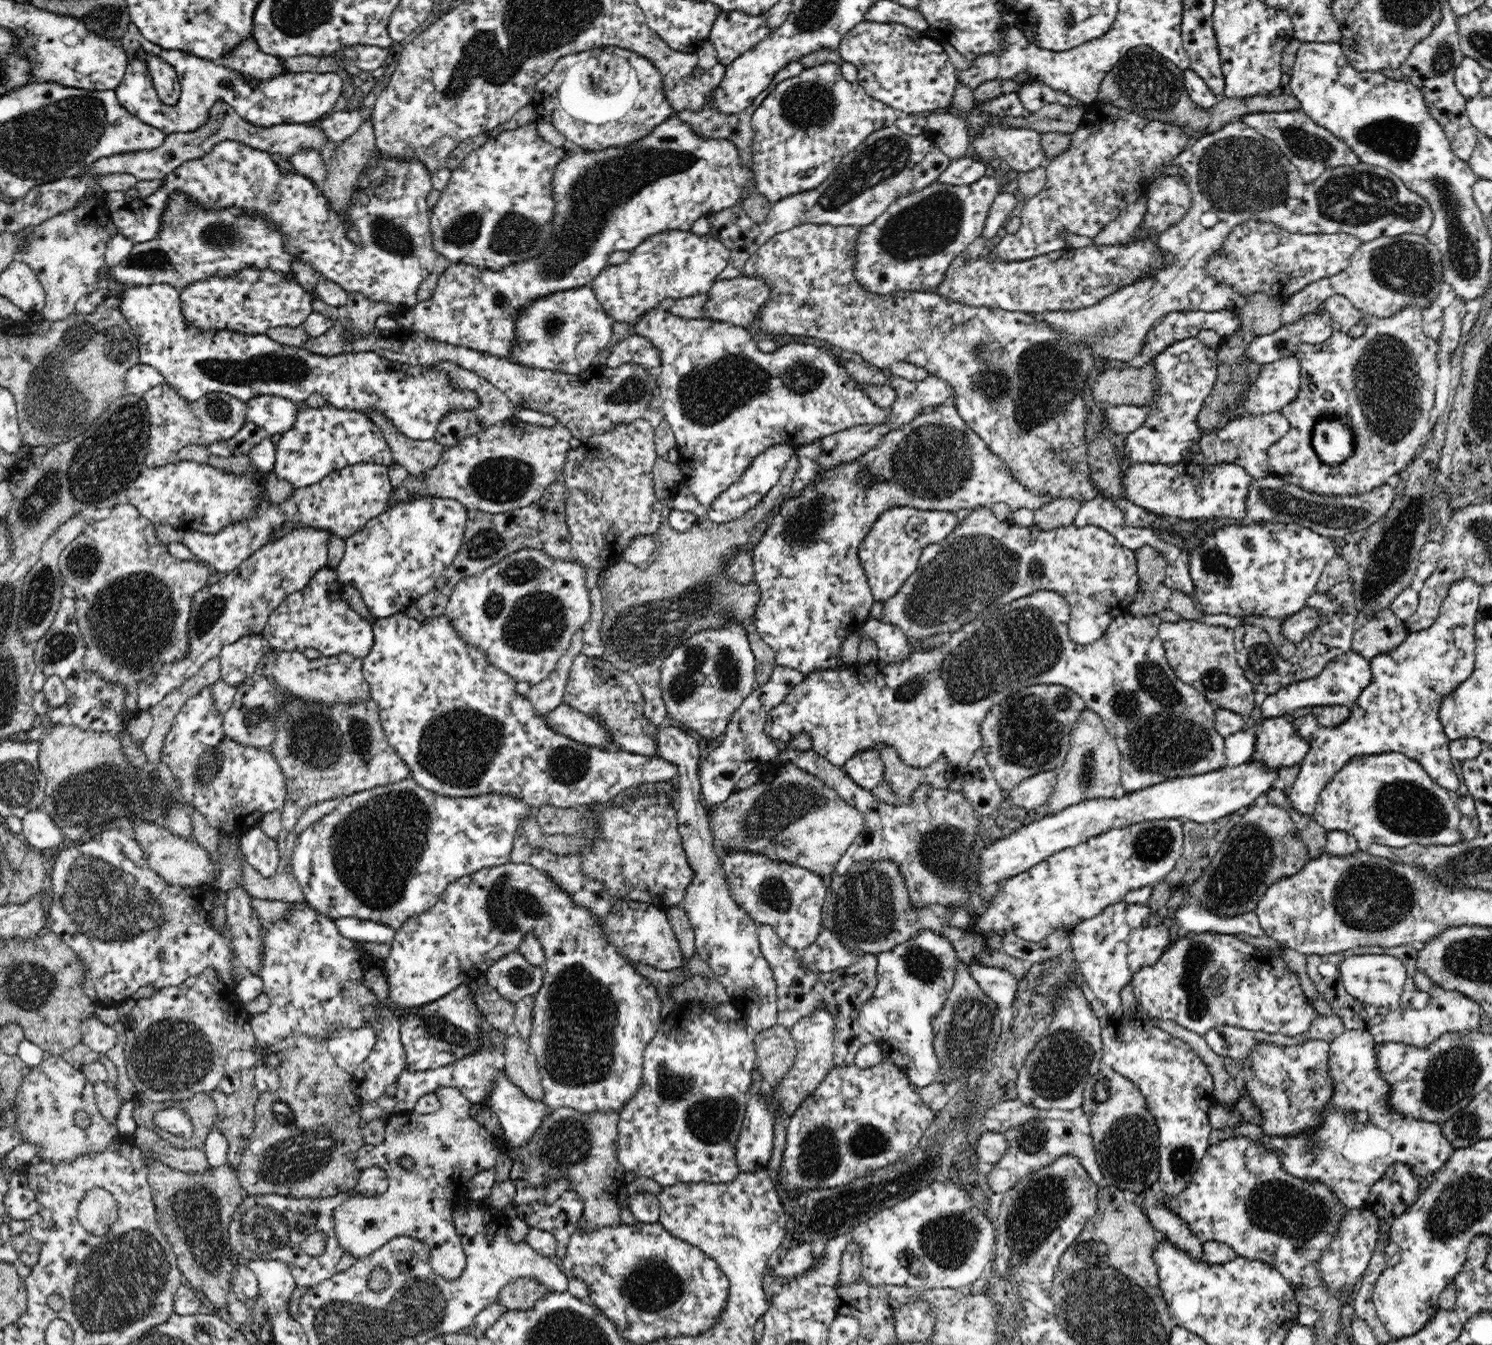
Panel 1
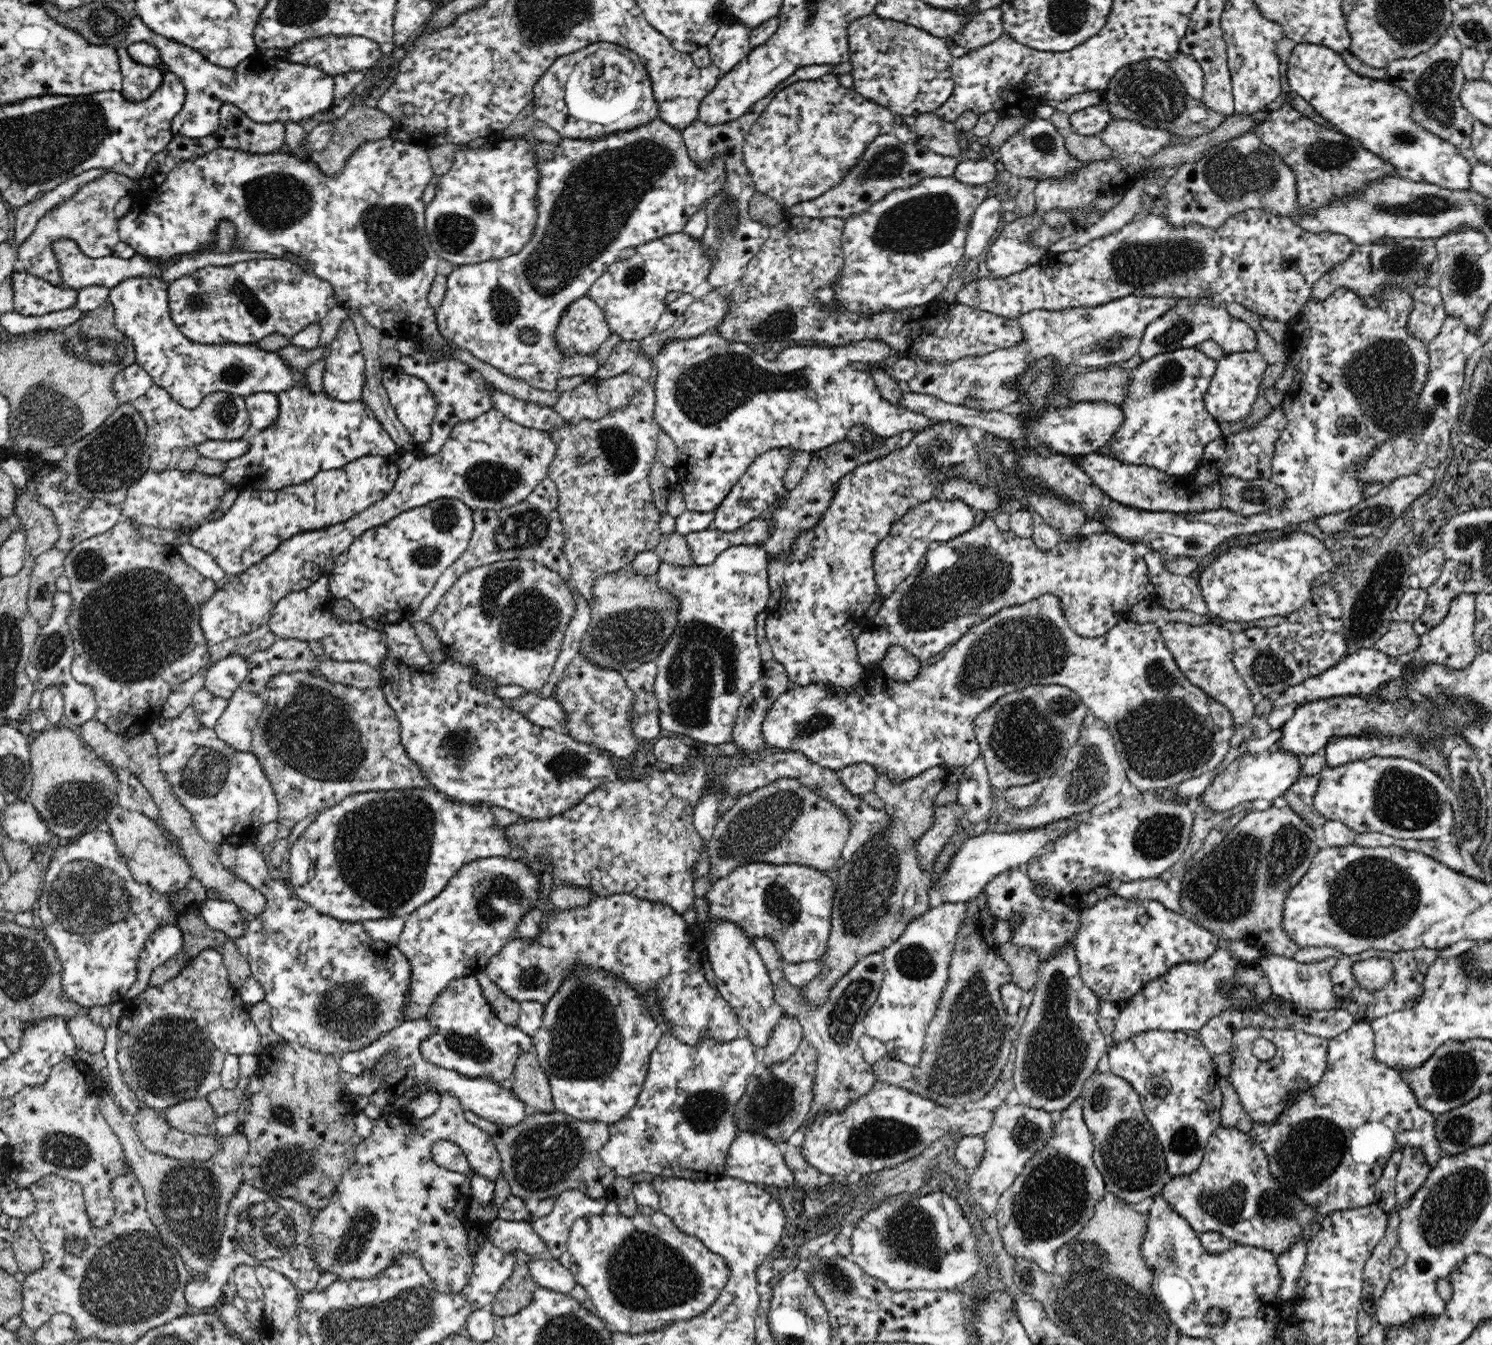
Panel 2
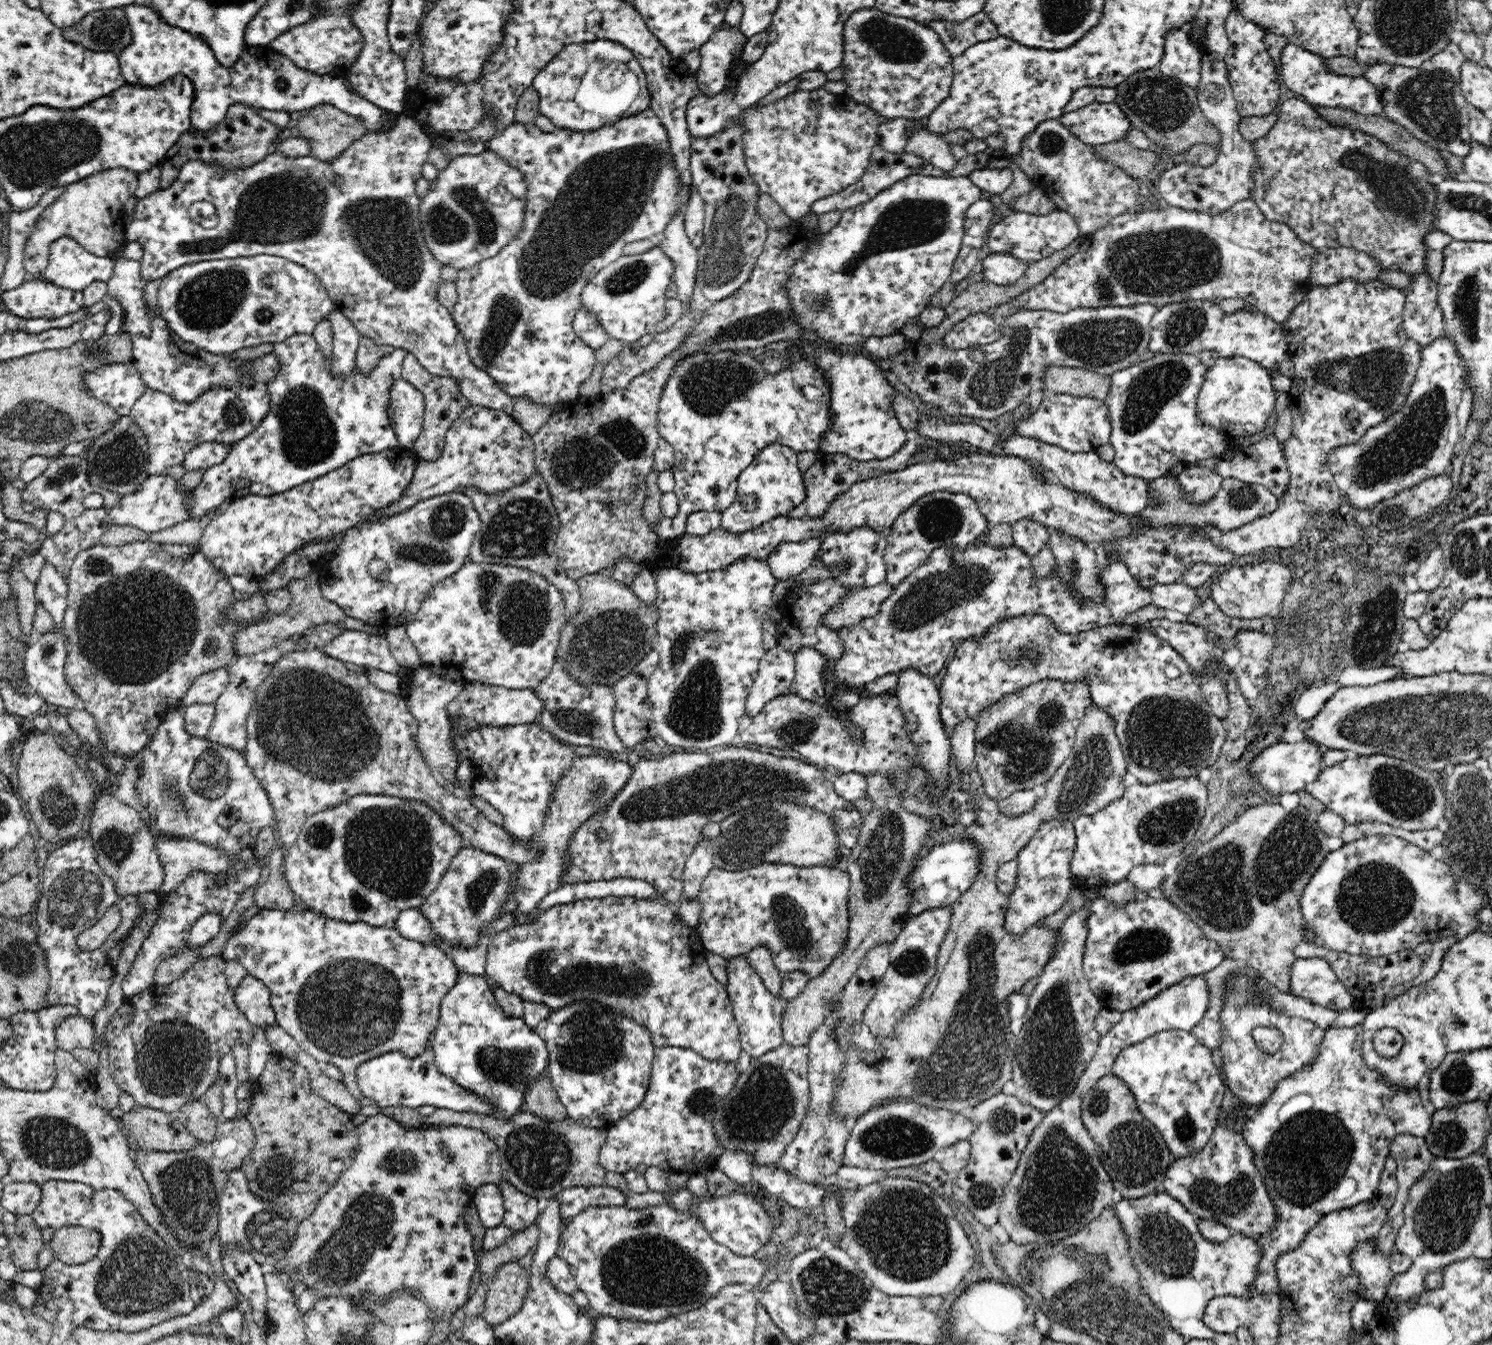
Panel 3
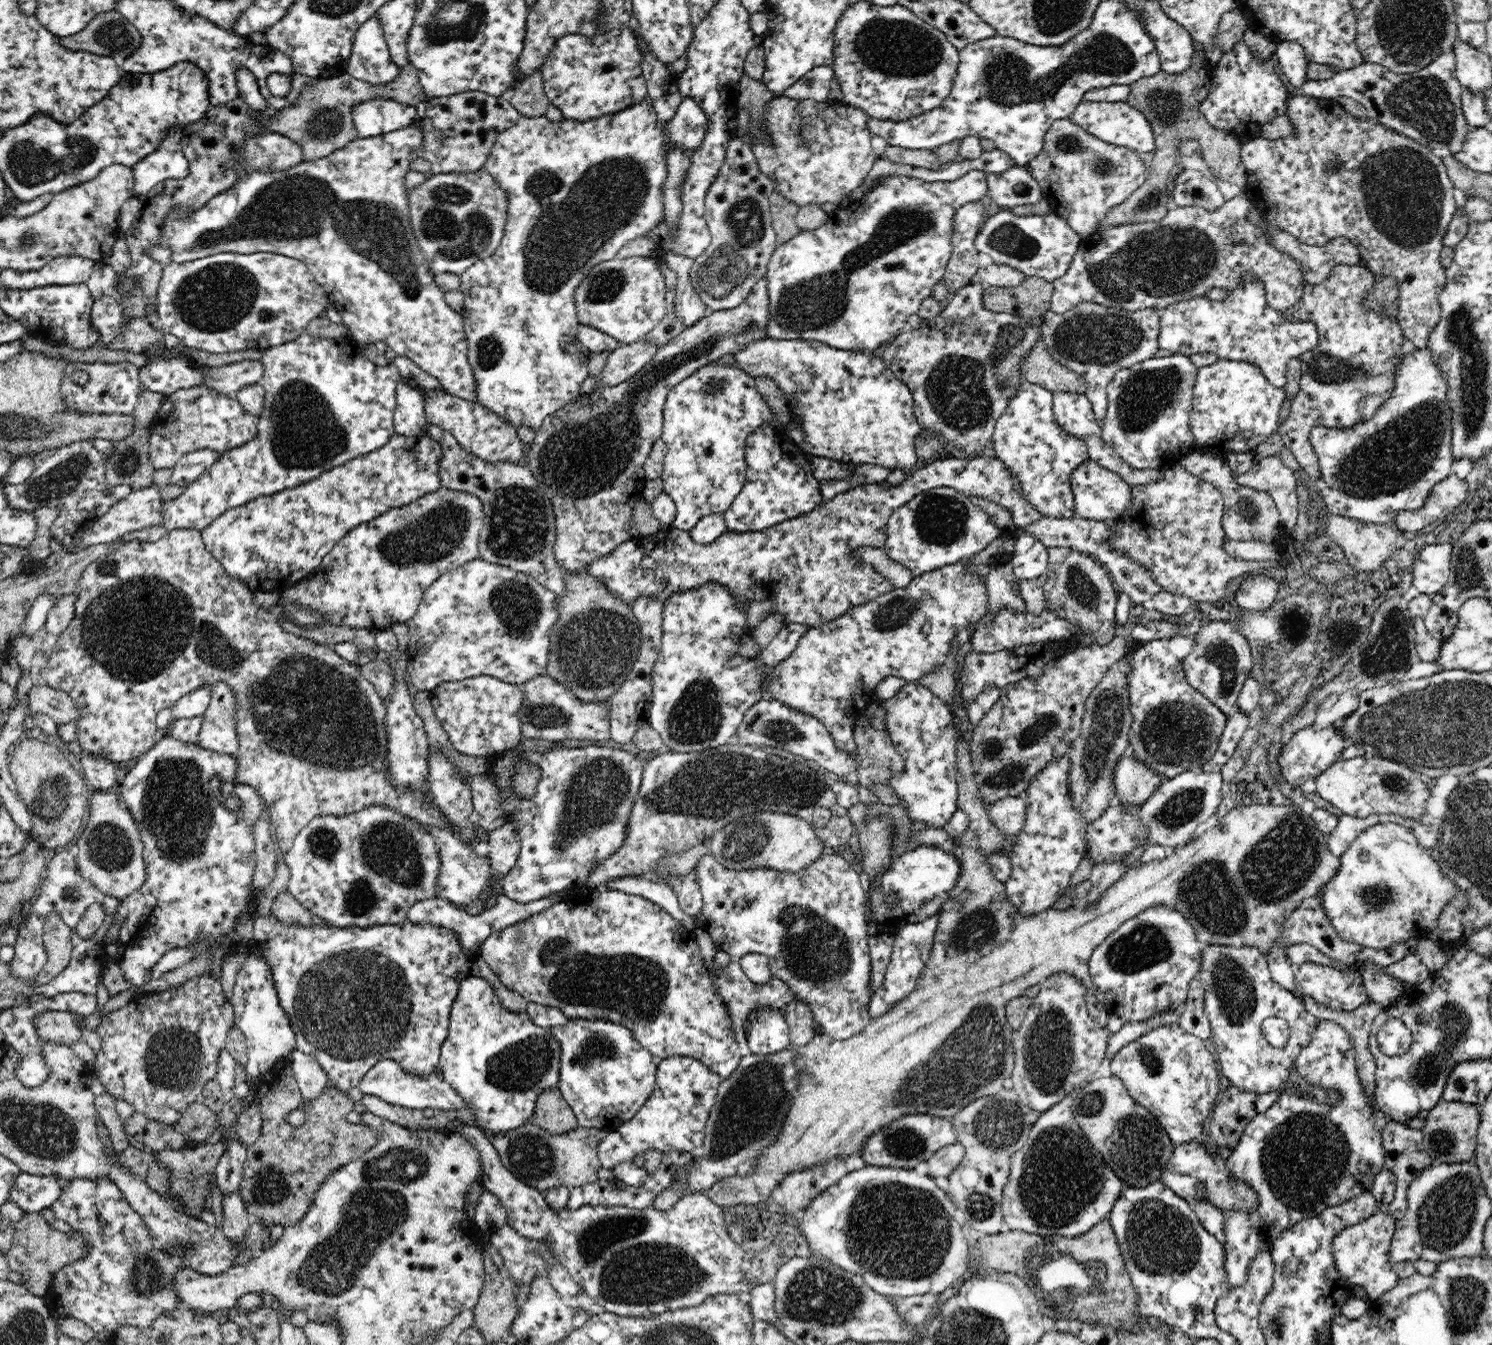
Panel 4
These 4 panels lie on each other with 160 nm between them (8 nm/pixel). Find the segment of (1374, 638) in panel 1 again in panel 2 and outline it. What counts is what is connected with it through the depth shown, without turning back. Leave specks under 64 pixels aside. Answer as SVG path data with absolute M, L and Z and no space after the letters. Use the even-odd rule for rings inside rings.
M1393 619L1388 626L1388 632L1382 634L1372 648L1394 658L1408 657L1420 642L1412 623Z

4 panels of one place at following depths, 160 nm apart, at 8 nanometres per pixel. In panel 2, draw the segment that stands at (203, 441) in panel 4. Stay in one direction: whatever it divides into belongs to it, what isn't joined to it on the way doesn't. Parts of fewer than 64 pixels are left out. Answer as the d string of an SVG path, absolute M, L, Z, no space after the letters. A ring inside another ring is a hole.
M154 385L147 394L132 402L147 424L145 442L149 447L149 470L162 472L176 468L182 452L207 440L236 440L251 433L245 398L238 394L211 393L200 406L186 409L174 401L161 386Z

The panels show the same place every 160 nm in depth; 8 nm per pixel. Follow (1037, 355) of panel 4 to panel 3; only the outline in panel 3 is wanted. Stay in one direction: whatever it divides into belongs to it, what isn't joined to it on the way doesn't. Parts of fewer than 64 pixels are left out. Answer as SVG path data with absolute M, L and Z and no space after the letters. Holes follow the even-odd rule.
M1048 365L1041 385L1053 394L1068 394L1077 398L1094 398L1105 401L1110 394L1111 375L1099 372Z

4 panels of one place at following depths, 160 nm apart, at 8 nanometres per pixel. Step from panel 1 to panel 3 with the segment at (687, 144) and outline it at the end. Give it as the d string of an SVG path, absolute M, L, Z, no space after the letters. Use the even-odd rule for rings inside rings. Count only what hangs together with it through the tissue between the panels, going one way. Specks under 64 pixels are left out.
M651 108L631 117L624 117L614 124L604 125L598 130L588 132L560 129L553 133L545 133L534 123L514 122L507 129L498 132L488 140L488 149L499 154L501 158L507 160L524 175L528 185L524 224L514 240L504 246L496 256L478 263L474 267L461 269L457 272L455 286L458 292L458 301L451 311L452 321L465 340L472 362L479 369L485 370L510 397L526 396L530 401L540 405L575 400L580 396L579 386L593 373L596 362L595 350L584 344L584 341L575 334L573 328L574 316L583 307L582 292L584 288L590 284L592 278L595 278L600 270L621 258L623 246L652 238L652 236L664 232L664 229L678 213L684 214L694 186L692 183L683 184L681 182L667 130Z

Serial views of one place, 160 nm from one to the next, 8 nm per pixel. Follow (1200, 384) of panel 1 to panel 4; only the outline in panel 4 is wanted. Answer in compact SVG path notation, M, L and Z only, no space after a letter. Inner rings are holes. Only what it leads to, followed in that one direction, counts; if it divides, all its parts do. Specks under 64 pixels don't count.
M1173 353L1170 356L1148 358L1114 373L1112 380L1107 384L1108 408L1101 420L1101 432L1115 453L1130 467L1164 472L1167 468L1180 464L1183 456L1193 450L1200 450L1201 444L1195 441L1190 422L1198 369L1190 361L1190 357Z

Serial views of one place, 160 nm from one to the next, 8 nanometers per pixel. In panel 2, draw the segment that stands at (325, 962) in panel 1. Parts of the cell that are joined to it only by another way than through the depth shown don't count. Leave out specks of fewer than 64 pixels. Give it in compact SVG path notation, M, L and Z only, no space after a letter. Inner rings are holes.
M221 843L217 845L217 855L220 862L225 868L231 868L234 873L238 873L238 877L245 881L249 886L252 886L255 890L262 892L266 899L265 909L262 914L254 916L249 922L249 927L245 930L244 936L234 940L237 949L242 953L242 956L248 961L251 968L251 973L258 982L264 987L265 1001L271 1008L271 1027L274 1031L274 1035L282 1037L284 1042L290 1043L296 1041L298 1044L319 1052L320 1054L332 1054L335 1056L341 1056L347 1051L357 1051L358 1048L370 1044L374 1038L382 1036L384 1032L396 1028L403 1018L404 1002L406 1002L406 990L408 990L408 984L410 984L410 963L408 959L402 955L402 951L396 947L396 943L387 943L384 941L375 941L368 936L368 933L364 931L362 923L360 922L344 922L334 917L329 917L325 914L316 912L307 902L300 900L293 894L290 887L286 886L277 876L270 873L267 874L267 867L269 861L265 857L263 851L258 847L252 847L252 845L235 846L228 843Z

